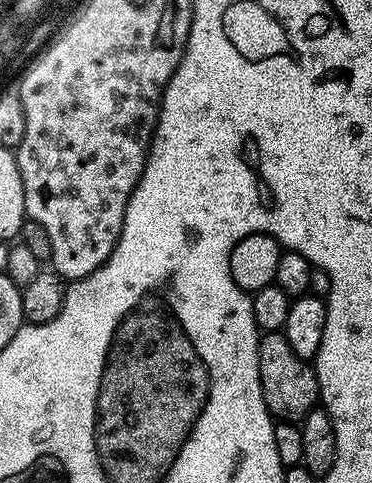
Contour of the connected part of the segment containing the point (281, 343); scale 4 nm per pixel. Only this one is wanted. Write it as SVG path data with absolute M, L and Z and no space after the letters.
M266 331L257 340L259 377L263 389L265 408L274 420L300 424L305 414L318 406L321 384L314 364L301 359L281 331Z

